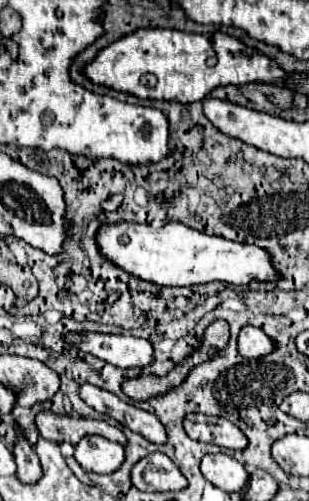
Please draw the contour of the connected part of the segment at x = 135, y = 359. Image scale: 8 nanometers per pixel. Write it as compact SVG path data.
M73 333L67 339L81 351L87 351L115 367L149 367L153 363L153 347L147 339L103 335L103 333Z

